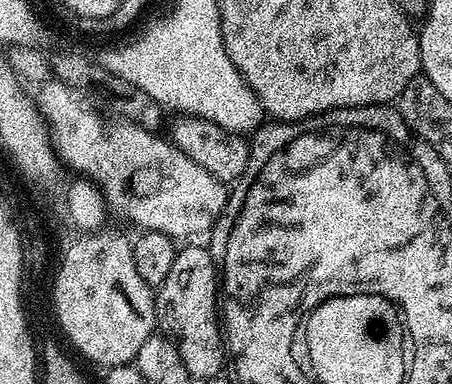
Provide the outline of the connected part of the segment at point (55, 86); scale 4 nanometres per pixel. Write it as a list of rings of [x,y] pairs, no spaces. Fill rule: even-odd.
[[[51,78],[46,81],[38,89],[39,97],[37,96],[37,103],[39,105],[39,112],[43,116],[44,122],[47,123],[47,127],[51,129],[51,144],[55,147],[55,154],[59,157],[60,161],[64,165],[67,164],[75,171],[80,177],[86,178],[103,193],[103,198],[108,209],[111,208],[119,216],[124,216],[131,224],[136,224],[139,230],[146,230],[149,232],[160,232],[166,236],[172,238],[180,238],[179,236],[191,236],[187,238],[199,238],[204,234],[210,233],[211,227],[217,222],[217,218],[223,212],[223,207],[227,205],[227,197],[229,195],[229,188],[224,181],[213,178],[213,174],[209,174],[209,170],[201,170],[201,166],[197,166],[197,162],[193,162],[193,158],[189,158],[179,148],[176,148],[171,143],[170,139],[164,138],[163,140],[154,131],[148,128],[143,128],[139,124],[129,124],[126,120],[120,120],[118,118],[110,118],[106,120],[97,109],[94,108],[92,97],[79,91],[78,88],[71,88],[68,84],[63,84],[58,78]]]

